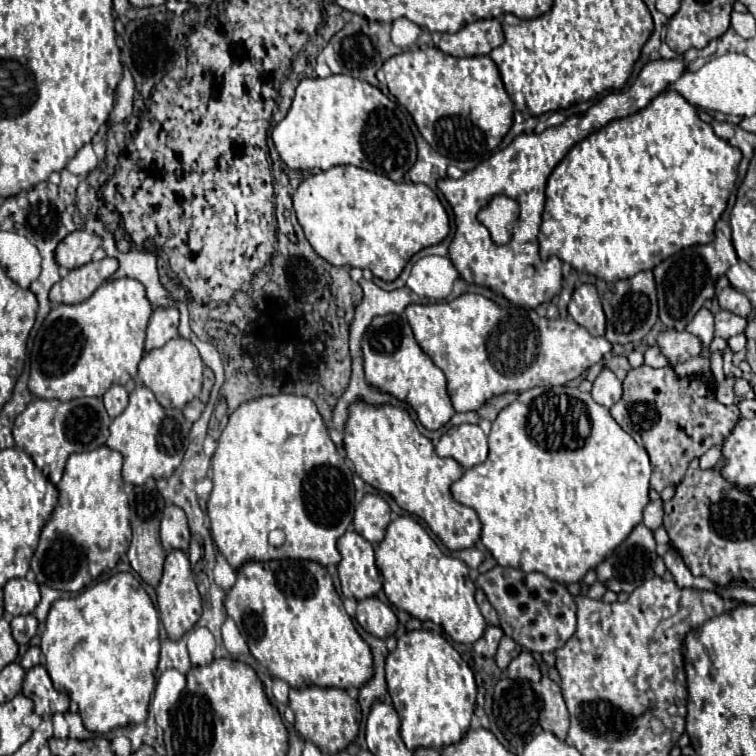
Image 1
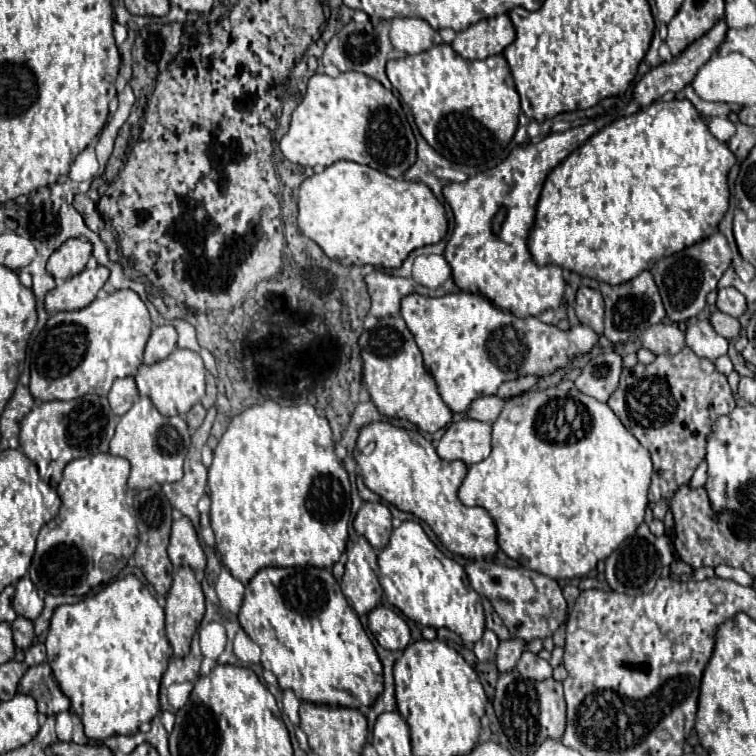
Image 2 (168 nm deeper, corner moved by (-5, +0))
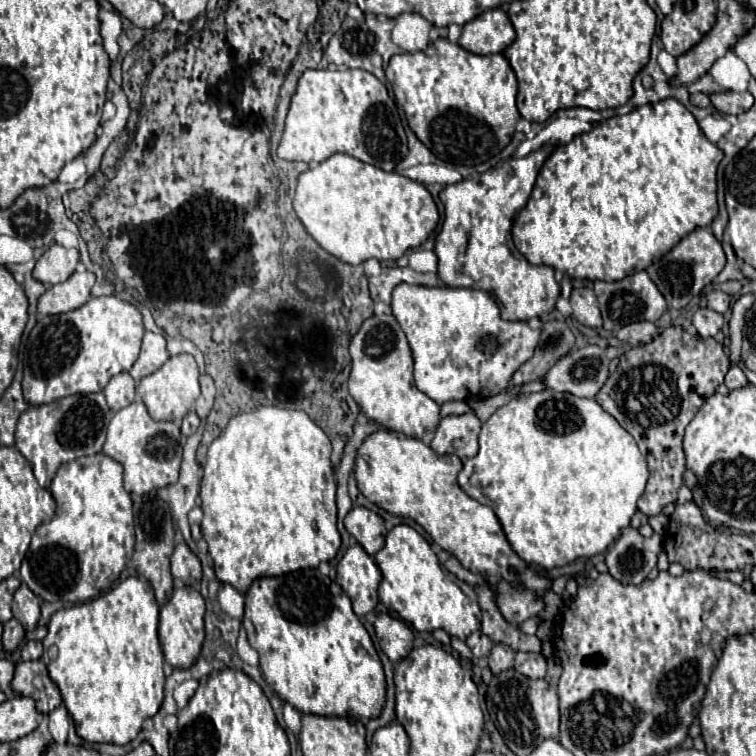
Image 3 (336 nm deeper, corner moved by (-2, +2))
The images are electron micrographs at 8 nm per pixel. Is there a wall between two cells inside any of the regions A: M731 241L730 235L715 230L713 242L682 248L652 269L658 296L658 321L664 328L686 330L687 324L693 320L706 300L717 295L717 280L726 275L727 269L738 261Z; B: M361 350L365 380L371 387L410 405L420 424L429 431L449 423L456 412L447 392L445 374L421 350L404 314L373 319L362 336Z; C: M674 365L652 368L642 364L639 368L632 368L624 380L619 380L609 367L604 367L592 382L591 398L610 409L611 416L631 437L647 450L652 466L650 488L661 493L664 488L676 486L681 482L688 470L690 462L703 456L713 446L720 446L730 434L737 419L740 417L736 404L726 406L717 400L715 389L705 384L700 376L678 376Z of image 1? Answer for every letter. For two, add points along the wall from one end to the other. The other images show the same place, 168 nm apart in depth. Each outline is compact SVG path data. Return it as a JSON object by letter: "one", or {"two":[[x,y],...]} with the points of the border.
{"A":"one","B":"one","C":{"two":[[622,380],[621,395],[610,408]]}}

